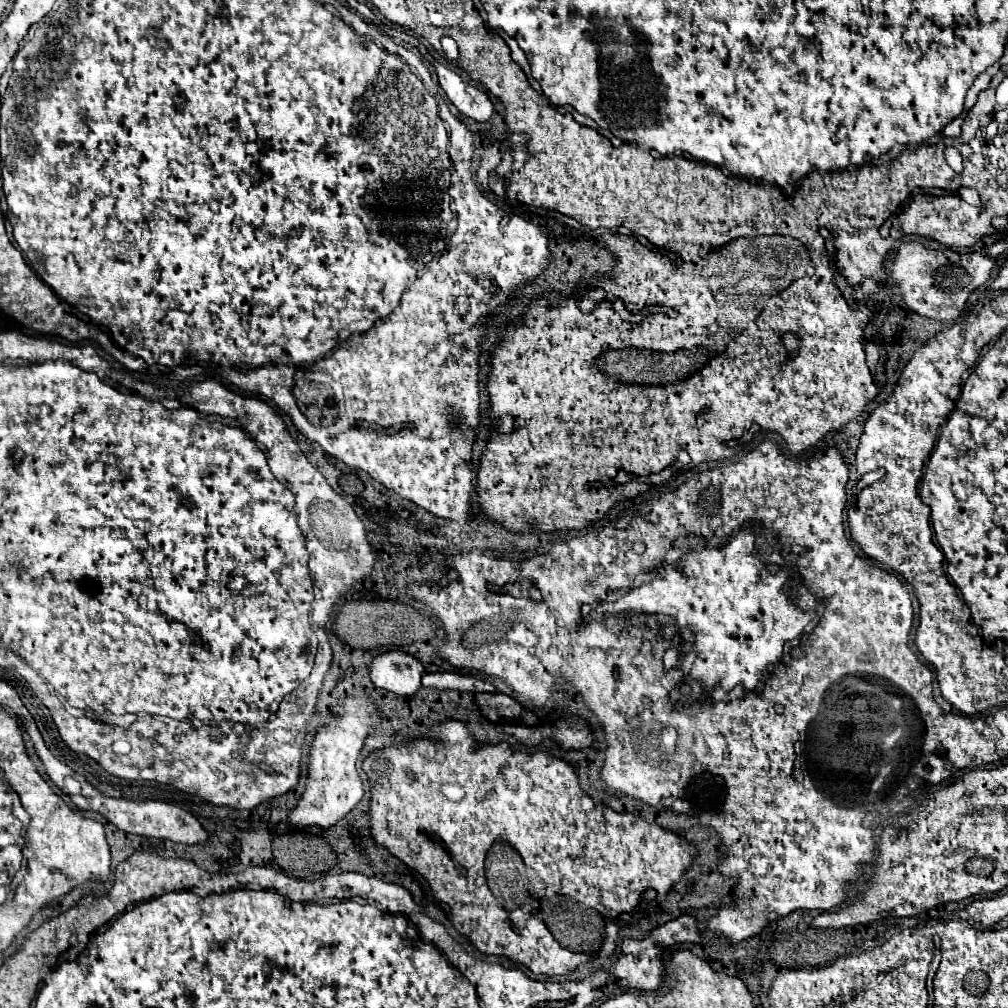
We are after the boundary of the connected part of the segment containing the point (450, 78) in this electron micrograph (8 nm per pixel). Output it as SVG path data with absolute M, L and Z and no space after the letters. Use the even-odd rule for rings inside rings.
M432 61L432 65L436 67L440 87L446 91L448 99L454 103L454 107L462 115L466 115L474 121L488 121L492 117L494 105L492 105L492 101L488 99L488 95L484 91L464 83L458 73L444 67L442 63Z

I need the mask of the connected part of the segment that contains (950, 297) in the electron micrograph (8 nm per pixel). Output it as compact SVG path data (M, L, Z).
M906 243L898 249L898 255L892 265L892 275L902 291L904 303L920 313L922 317L954 323L962 313L968 295L982 287L994 269L994 253L992 249L984 249L980 253L958 253L952 249L926 249L920 243Z

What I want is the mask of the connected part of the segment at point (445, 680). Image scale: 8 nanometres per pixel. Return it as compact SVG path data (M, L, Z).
M426 673L422 677L422 685L430 687L430 689L458 689L458 691L474 691L474 677L472 675L464 675L464 673Z

